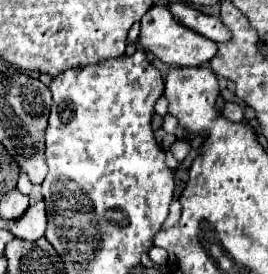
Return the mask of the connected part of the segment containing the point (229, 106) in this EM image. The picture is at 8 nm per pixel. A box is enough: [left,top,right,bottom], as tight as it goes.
[222,102,244,122]

